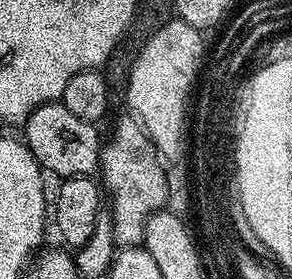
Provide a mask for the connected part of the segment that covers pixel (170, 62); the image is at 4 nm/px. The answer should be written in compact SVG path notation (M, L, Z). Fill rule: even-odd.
M174 20L174 22L165 22L158 27L160 40L155 41L146 37L145 47L137 54L137 59L133 62L133 71L129 74L129 106L134 115L139 119L146 132L149 133L149 139L152 140L154 148L162 159L177 158L181 154L181 149L185 146L185 109L190 109L189 93L193 90L193 81L202 73L201 57L205 54L205 42L201 39L202 31L191 24Z

